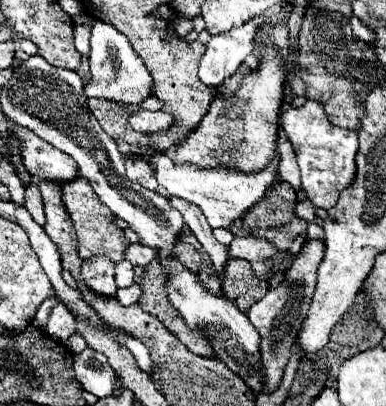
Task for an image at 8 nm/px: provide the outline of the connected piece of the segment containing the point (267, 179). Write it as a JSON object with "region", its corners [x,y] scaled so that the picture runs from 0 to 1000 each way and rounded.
{"region":[[[407,379],[407,384],[386,384],[386,389],[391,389],[391,399],[402,399],[407,448],[433,473],[516,507],[547,562],[583,562],[583,567],[593,567],[609,542],[630,537],[635,522],[681,488],[692,463],[707,453],[707,443],[718,433],[718,409],[723,409],[723,389],[712,389],[676,424],[619,429],[614,419],[578,419],[578,414],[516,419],[510,409],[495,409],[495,404],[448,404],[448,394],[433,379]]]}

